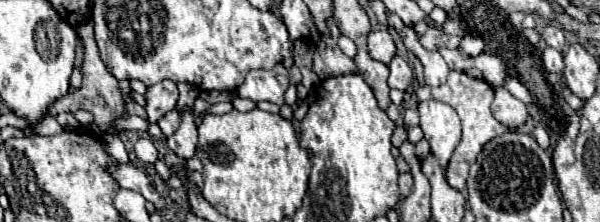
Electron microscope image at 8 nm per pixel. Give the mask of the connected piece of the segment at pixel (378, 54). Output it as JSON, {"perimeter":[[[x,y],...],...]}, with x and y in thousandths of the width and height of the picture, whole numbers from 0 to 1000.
{"perimeter":[[[647,126],[637,135],[623,135],[613,153],[613,216],[620,261],[647,288],[647,261],[653,261],[653,243],[660,243],[660,189],[657,162]]]}

